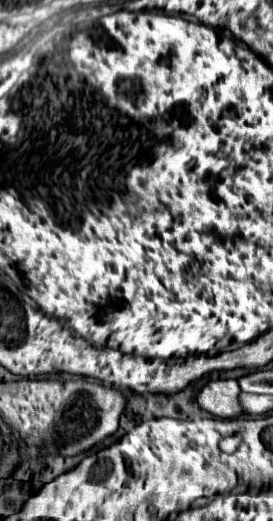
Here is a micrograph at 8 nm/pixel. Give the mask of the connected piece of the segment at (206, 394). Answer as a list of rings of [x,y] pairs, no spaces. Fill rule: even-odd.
[[[234,379],[210,381],[198,393],[198,405],[214,417],[222,419],[234,419],[244,415],[244,409],[240,405],[240,385]]]

